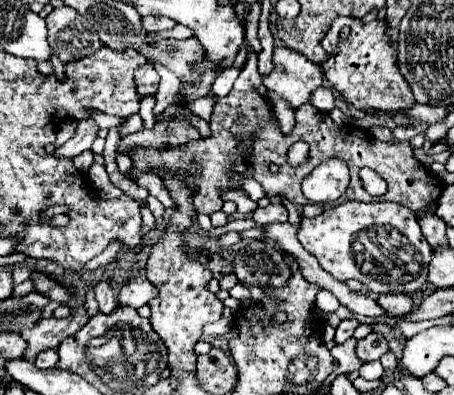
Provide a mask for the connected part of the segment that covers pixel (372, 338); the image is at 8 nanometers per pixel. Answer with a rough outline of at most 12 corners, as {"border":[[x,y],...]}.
{"border":[[380,332],[358,340],[356,350],[362,362],[380,360],[388,348]]}

